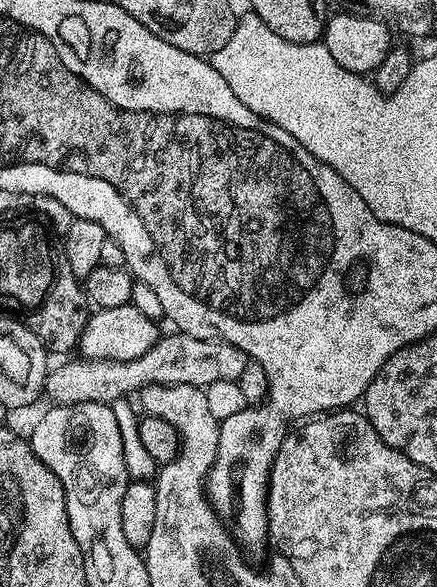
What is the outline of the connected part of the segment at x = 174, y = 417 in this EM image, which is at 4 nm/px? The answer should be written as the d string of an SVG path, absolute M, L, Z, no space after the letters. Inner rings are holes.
M150 384L138 393L137 400L144 409L142 410L148 416L156 416L165 422L169 422L169 426L173 426L173 430L177 430L179 435L179 455L173 462L162 465L158 469L157 474L163 477L163 488L155 488L155 492L163 492L163 496L167 496L167 488L171 488L171 480L179 480L179 484L183 484L183 488L179 488L179 492L187 492L187 496L183 496L183 500L199 500L199 480L207 483L207 472L213 466L213 462L217 458L217 446L219 445L219 425L220 420L213 418L213 413L209 410L209 406L205 403L205 394L203 389L195 388L191 384Z

